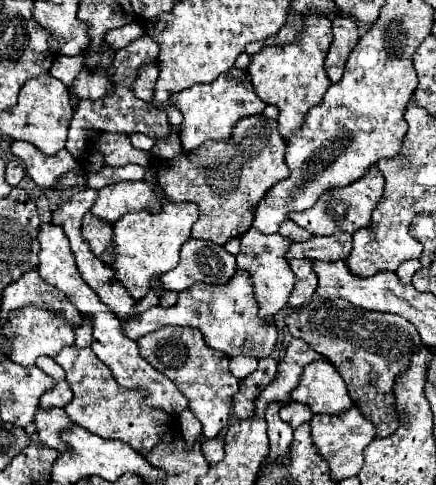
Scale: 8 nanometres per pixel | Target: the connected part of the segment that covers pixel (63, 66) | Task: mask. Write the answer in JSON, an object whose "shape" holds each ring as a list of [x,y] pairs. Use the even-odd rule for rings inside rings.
{"shape":[[[80,54],[78,56],[56,56],[50,68],[50,74],[62,80],[66,86],[70,86],[82,66],[84,66],[84,58]]]}

